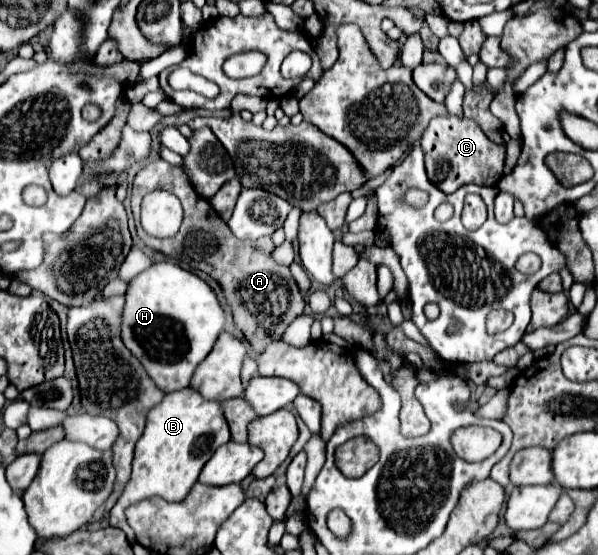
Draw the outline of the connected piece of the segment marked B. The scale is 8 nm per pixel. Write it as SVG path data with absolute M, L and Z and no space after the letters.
M186 387L186 389L180 389L180 391L172 391L172 393L166 393L164 401L158 403L150 413L148 413L148 419L146 419L146 429L142 433L142 437L138 439L136 443L136 453L134 453L134 461L132 461L132 477L122 493L122 497L118 499L118 503L112 507L110 511L110 519L108 523L112 527L118 527L118 529L126 529L126 535L130 533L128 525L124 525L124 509L132 503L138 503L142 499L148 499L148 497L162 497L166 501L182 501L188 491L192 489L192 485L196 483L202 467L206 465L206 461L214 455L214 451L228 443L230 441L230 429L228 429L228 423L224 419L224 413L222 413L222 405L220 401L208 401L204 399L196 389L192 387Z

